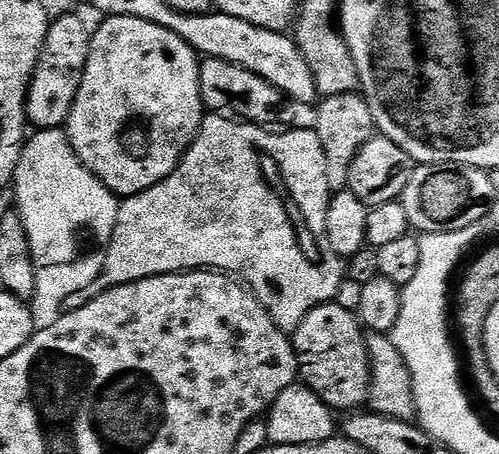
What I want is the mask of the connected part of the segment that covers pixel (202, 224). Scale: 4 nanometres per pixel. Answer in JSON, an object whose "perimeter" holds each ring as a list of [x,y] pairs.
{"perimeter":[[[213,113],[205,117],[200,125],[200,131],[196,139],[184,153],[184,158],[176,170],[164,182],[160,182],[154,188],[146,188],[146,192],[138,192],[134,196],[123,199],[118,208],[118,220],[114,224],[112,237],[107,239],[104,250],[106,266],[101,276],[99,285],[107,288],[121,286],[137,282],[143,278],[153,278],[159,274],[177,274],[199,269],[211,269],[215,272],[223,272],[229,276],[235,276],[252,295],[264,305],[265,312],[274,320],[274,324],[285,334],[291,336],[297,328],[306,320],[306,316],[314,308],[327,306],[332,298],[340,290],[340,281],[345,281],[346,274],[342,269],[342,260],[330,248],[330,240],[326,236],[326,212],[330,201],[330,191],[326,180],[326,152],[322,148],[322,140],[318,140],[315,129],[288,130],[285,134],[271,134],[264,130],[263,125],[255,122],[241,122],[231,116]]]}

